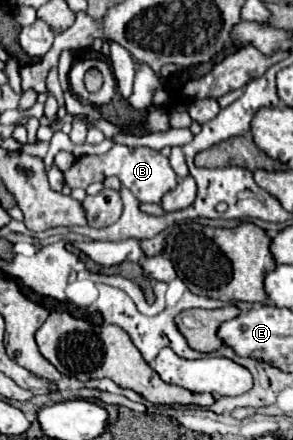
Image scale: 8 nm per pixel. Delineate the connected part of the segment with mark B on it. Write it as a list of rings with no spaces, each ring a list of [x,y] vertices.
[[[115,145],[103,155],[83,155],[79,157],[69,171],[63,173],[65,185],[71,189],[87,189],[95,181],[103,181],[107,177],[119,177],[123,187],[127,187],[141,203],[161,203],[163,195],[177,187],[177,175],[173,173],[169,159],[163,157],[159,151],[149,147],[127,149],[125,145]]]

